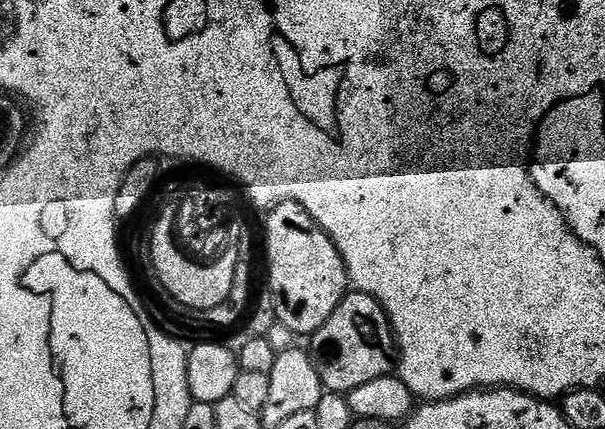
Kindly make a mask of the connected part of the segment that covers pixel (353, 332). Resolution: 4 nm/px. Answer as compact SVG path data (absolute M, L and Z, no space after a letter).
M347 292L346 297L332 311L332 319L324 323L309 338L308 352L322 380L323 390L347 394L372 383L372 379L389 377L395 372L398 342L394 340L394 329L384 307L367 293Z

